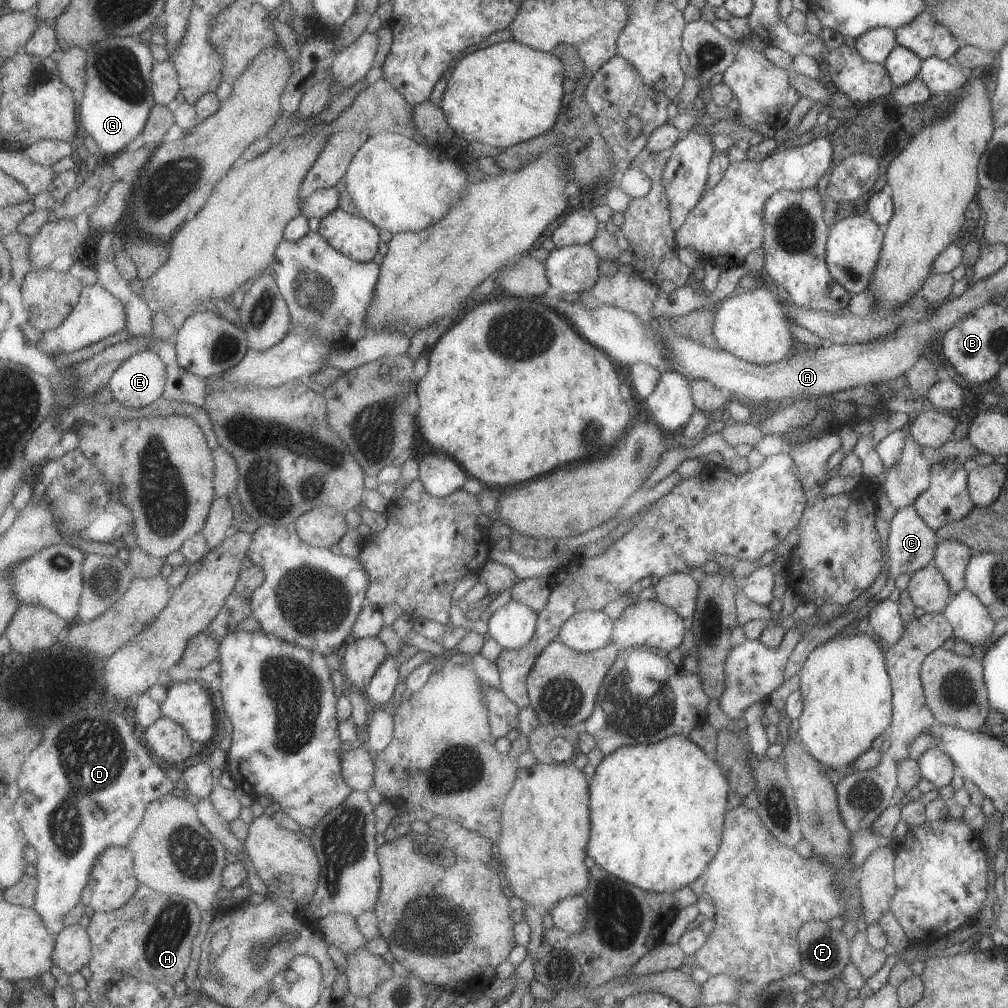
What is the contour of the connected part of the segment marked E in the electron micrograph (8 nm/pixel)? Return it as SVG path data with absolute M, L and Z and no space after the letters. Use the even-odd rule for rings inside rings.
M143 350L127 358L113 374L110 389L125 407L143 408L164 397L168 368L159 354Z

